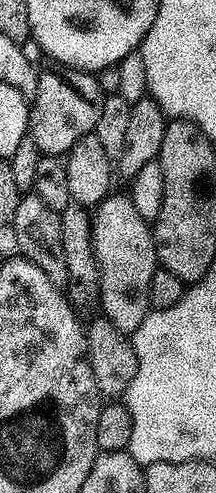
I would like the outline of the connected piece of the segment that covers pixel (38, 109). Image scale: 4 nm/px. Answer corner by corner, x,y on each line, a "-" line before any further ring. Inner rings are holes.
58,65
57,70
39,73
39,88
37,95
31,100
29,107
28,137
33,139
38,151
45,156
64,156
70,148
83,136
94,133
99,120
99,112
103,112
103,100
107,96
92,73
84,70
72,70
70,66

